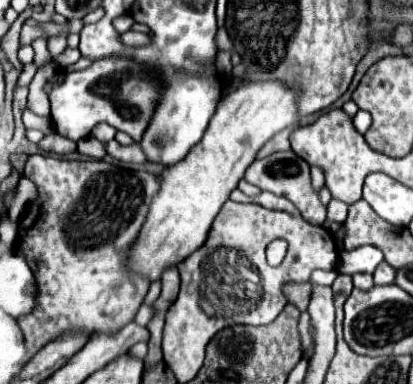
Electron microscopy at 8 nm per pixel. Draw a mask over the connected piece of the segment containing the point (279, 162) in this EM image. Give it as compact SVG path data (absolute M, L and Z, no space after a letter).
M279 151L273 153L265 159L255 159L249 169L245 171L245 179L249 183L253 183L255 187L259 187L261 191L271 191L275 195L283 195L287 197L301 213L301 217L305 221L309 221L311 225L321 225L325 221L325 205L319 201L319 195L315 193L315 189L311 187L311 175L309 175L309 163L305 163L299 155L295 155L293 151Z

